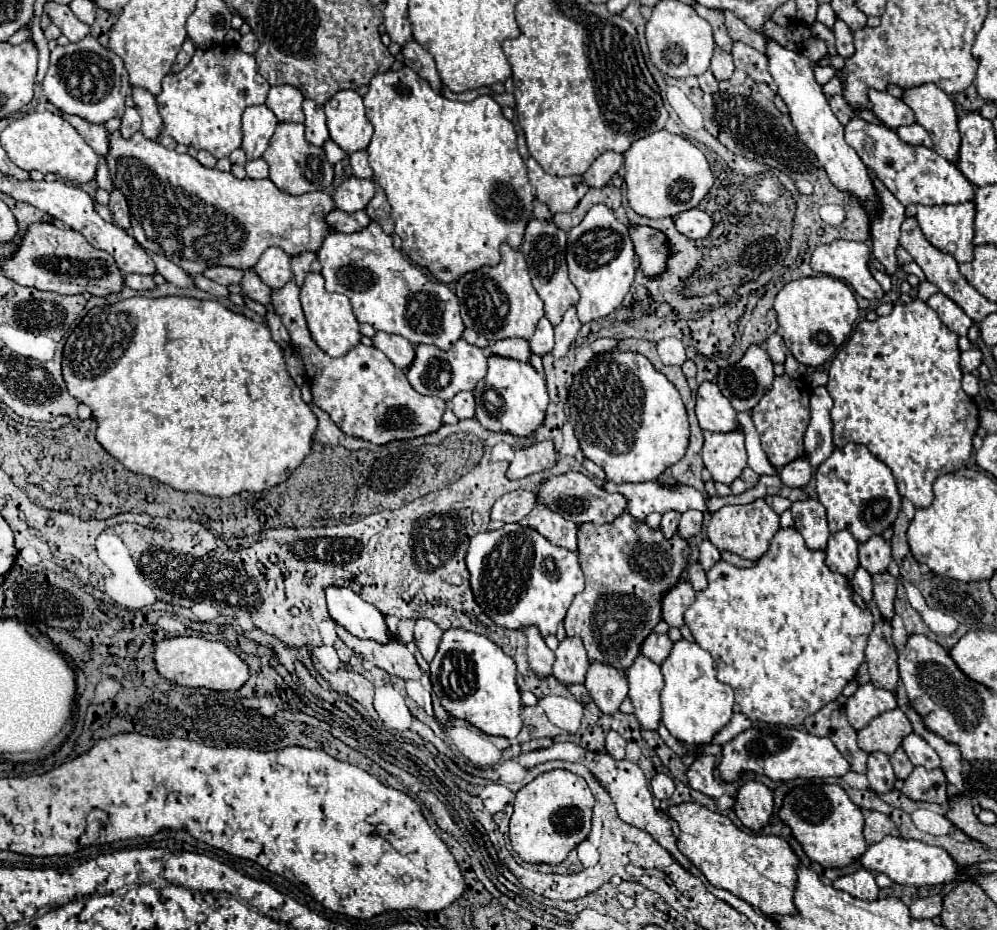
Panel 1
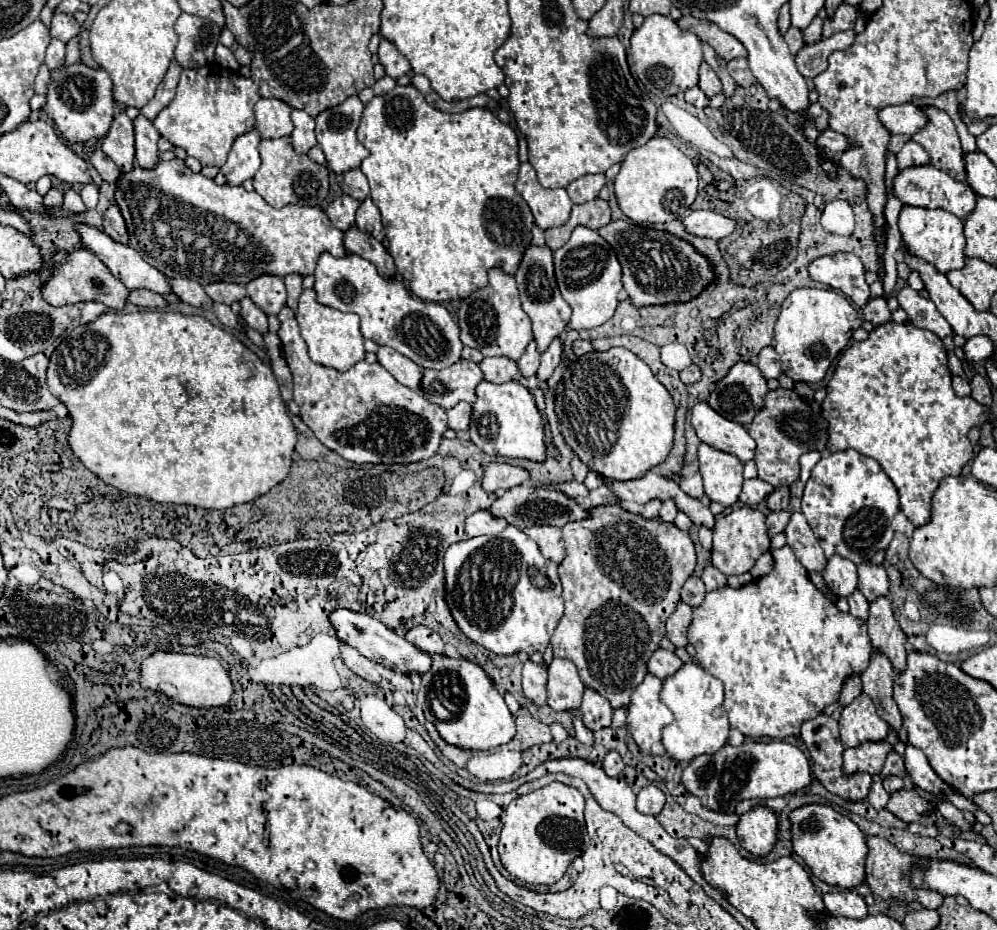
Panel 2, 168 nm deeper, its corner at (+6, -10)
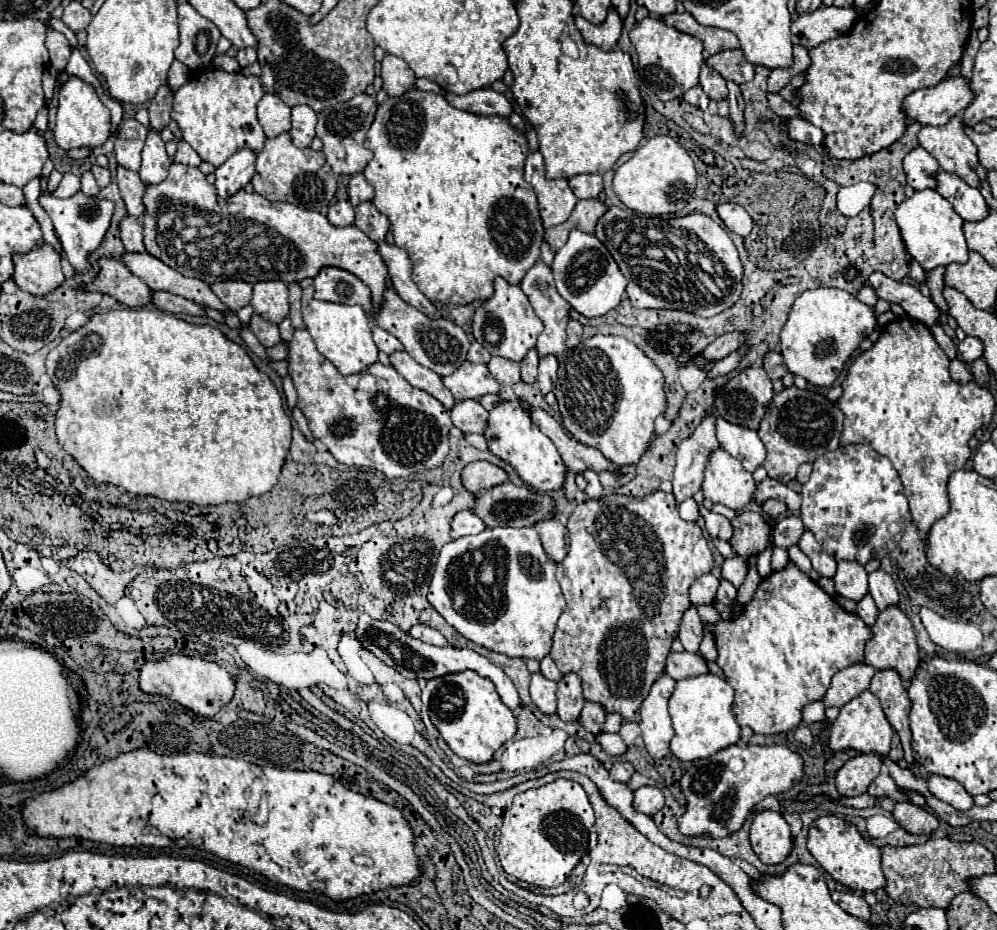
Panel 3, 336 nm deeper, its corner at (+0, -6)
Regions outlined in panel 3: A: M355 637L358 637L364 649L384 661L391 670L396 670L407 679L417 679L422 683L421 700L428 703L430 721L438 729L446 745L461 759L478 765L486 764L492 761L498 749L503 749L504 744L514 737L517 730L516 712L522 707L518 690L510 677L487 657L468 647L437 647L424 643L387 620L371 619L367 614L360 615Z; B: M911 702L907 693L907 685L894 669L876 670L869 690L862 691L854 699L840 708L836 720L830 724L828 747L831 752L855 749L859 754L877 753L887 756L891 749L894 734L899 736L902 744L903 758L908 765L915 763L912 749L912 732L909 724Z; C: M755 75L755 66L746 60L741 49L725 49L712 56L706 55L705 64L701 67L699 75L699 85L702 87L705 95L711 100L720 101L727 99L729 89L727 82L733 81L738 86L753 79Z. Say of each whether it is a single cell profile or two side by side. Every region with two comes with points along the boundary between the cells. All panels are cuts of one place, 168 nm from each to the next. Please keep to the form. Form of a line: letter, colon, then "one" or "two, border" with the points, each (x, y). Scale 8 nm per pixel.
A: two, border (422, 683), (429, 678), (450, 672), (473, 670), (493, 684), (499, 698), (515, 713)
B: two, border (869, 689), (878, 699), (887, 721), (895, 733)
C: two, border (705, 64), (711, 66), (726, 82)

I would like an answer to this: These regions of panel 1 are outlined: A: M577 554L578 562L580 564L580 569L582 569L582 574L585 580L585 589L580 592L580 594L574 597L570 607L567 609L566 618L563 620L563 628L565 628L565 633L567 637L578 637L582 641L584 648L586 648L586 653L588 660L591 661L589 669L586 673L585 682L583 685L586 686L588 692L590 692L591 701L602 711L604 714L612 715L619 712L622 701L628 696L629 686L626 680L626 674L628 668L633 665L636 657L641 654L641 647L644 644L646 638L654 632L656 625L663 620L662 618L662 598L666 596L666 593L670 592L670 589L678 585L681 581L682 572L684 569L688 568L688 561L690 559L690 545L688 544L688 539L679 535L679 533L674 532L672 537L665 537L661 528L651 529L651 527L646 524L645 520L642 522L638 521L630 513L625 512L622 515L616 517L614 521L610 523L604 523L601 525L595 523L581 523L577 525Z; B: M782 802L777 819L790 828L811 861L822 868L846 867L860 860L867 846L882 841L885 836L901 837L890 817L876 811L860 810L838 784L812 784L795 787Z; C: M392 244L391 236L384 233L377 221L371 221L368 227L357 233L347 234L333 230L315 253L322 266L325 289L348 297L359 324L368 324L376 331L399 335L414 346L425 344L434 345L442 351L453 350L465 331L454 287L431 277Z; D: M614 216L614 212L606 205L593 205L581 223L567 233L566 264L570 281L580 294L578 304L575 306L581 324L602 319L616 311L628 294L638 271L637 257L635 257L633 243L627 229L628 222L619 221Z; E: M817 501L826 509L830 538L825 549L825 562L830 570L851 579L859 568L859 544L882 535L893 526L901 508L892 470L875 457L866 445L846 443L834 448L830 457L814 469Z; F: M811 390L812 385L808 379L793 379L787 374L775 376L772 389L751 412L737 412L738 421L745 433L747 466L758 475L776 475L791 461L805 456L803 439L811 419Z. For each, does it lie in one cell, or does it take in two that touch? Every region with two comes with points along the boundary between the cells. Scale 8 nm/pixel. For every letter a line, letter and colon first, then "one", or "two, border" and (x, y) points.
A: two, border (591, 662), (597, 661), (608, 664), (624, 672)
B: two, border (864, 813), (862, 834), (867, 845)
C: one
D: one
E: two, border (831, 534), (845, 530), (859, 543)
F: two, border (751, 412), (750, 418), (765, 455), (778, 470)

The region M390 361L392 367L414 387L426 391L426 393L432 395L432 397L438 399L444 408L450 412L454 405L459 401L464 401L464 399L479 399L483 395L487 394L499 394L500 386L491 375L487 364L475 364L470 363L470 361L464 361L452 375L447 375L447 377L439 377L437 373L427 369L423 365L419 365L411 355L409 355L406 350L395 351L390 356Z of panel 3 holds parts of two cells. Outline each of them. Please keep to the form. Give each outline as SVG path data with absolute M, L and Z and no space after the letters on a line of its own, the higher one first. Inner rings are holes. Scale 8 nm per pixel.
M406 350L395 351L390 356L392 367L414 387L426 391L432 397L438 399L444 408L450 412L457 403L452 392L442 382L442 377L437 373L419 365Z
M464 361L452 375L442 378L456 402L464 399L479 399L487 394L499 394L500 386L491 375L487 364Z

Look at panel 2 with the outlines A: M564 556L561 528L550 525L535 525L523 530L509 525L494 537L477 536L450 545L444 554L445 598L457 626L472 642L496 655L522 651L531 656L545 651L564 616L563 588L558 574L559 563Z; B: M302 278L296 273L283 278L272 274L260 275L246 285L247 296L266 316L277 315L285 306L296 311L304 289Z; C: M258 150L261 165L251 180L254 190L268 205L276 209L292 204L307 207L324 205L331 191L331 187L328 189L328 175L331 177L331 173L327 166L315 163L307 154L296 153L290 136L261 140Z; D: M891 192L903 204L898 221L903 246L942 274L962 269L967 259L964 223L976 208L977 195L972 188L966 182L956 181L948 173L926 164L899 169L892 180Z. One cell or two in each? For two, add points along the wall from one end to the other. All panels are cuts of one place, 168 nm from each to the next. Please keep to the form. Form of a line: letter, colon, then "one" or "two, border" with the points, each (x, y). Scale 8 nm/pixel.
A: two, border (522, 530), (534, 541), (539, 551), (546, 558), (558, 564)
B: two, border (283, 277), (286, 291), (287, 305)
C: one
D: two, border (903, 206), (909, 204), (924, 208), (943, 208), (964, 220)

